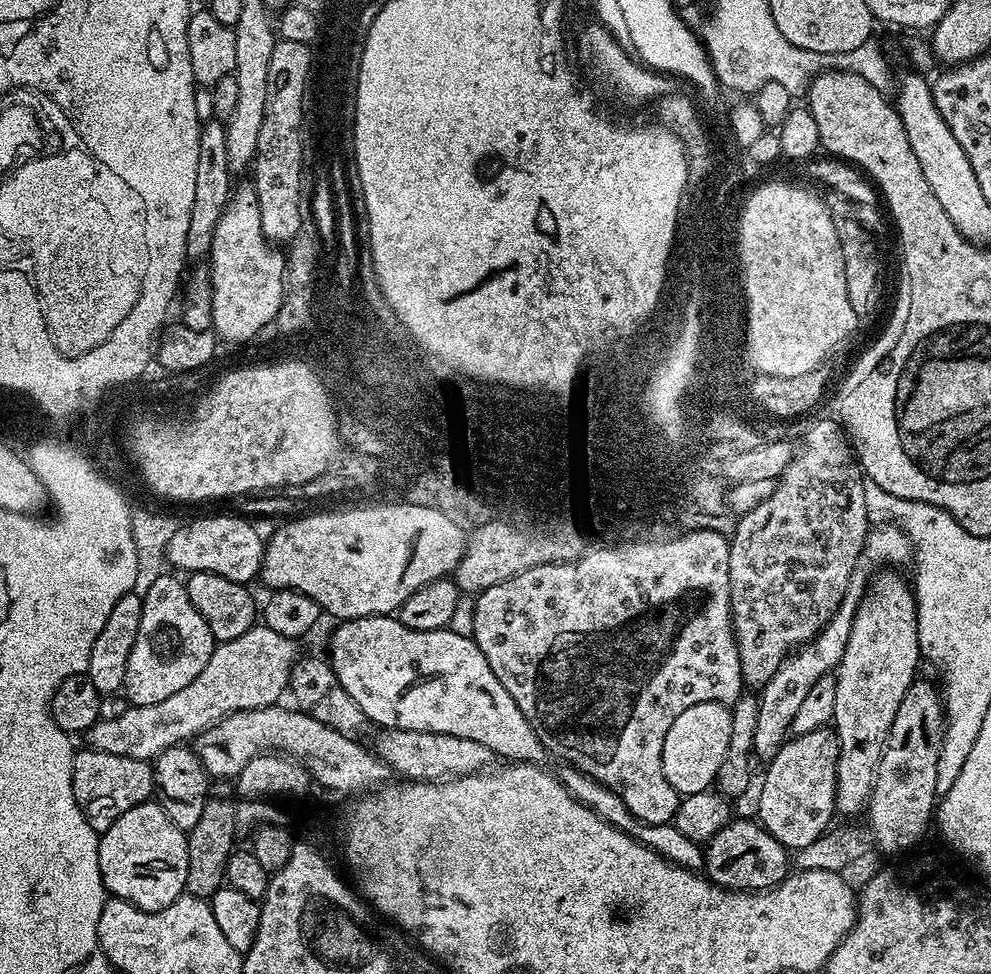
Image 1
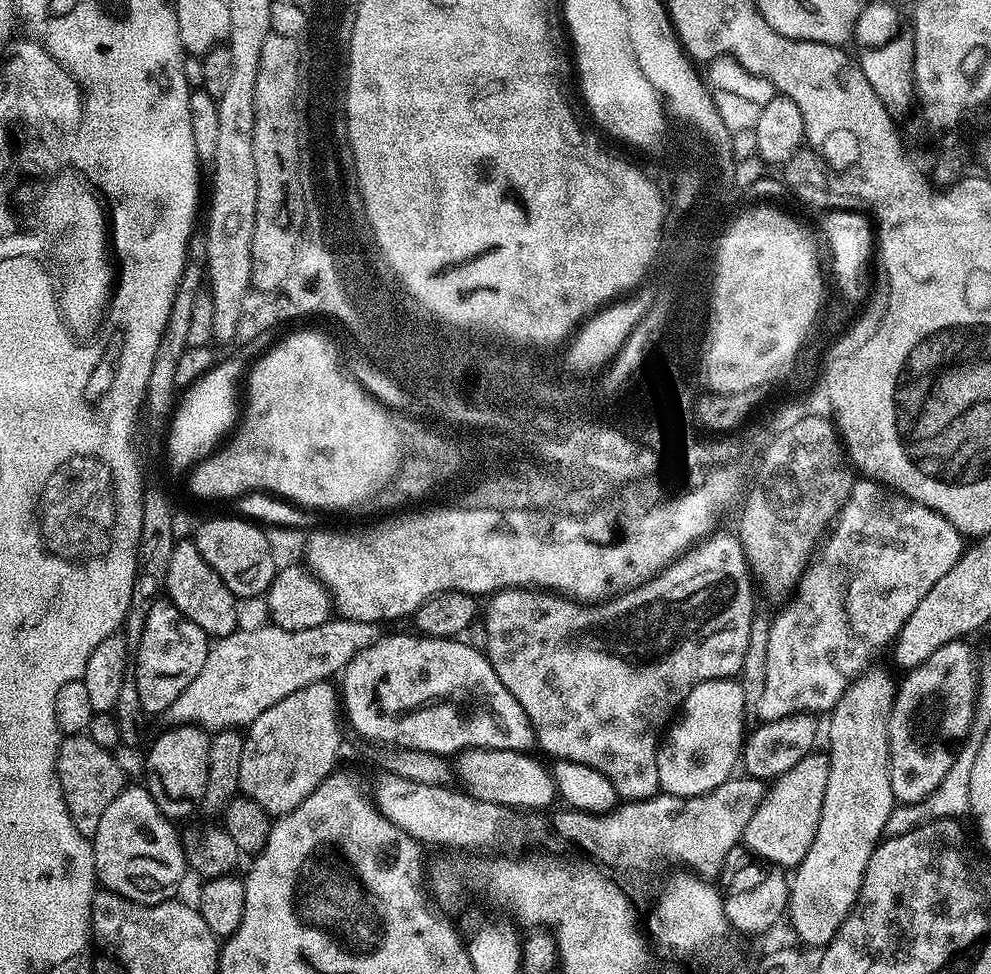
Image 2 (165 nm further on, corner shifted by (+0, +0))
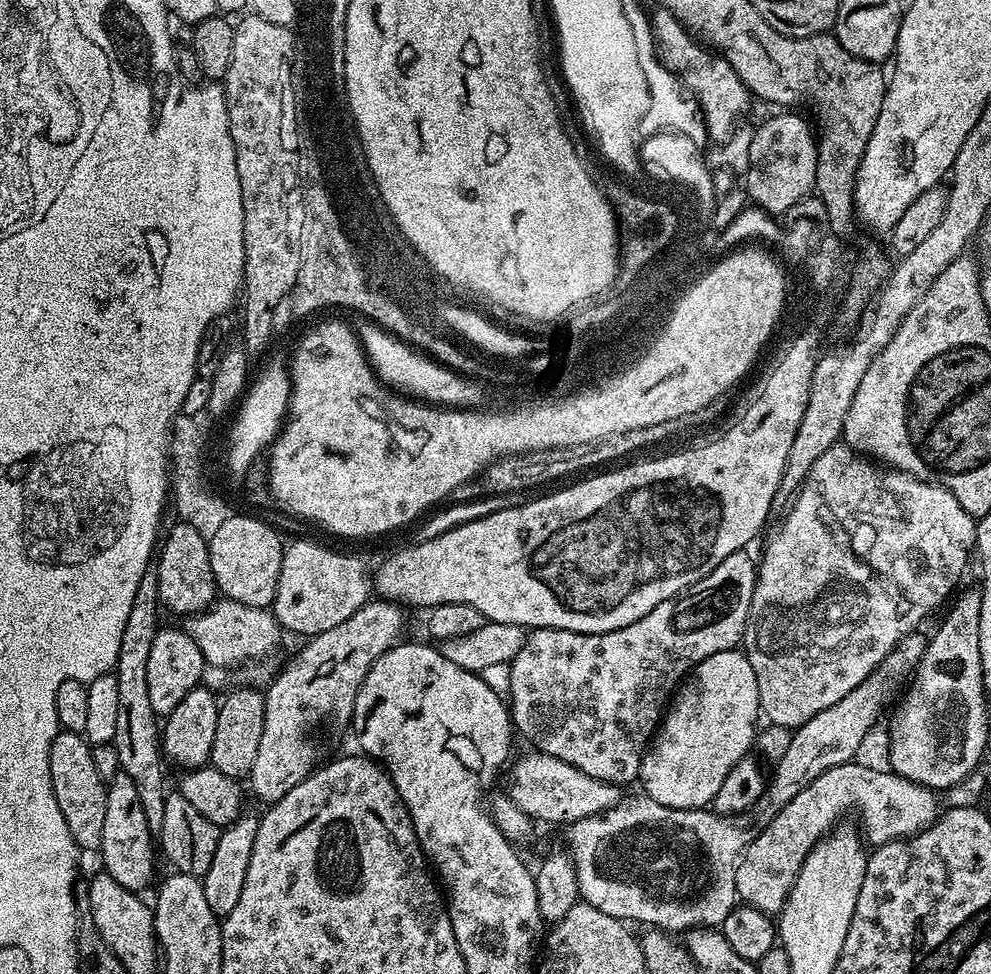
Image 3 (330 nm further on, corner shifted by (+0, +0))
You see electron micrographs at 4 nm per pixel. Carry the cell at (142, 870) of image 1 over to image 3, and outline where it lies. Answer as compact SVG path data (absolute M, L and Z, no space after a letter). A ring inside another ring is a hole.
M119 771L114 779L107 781L107 785L106 822L102 822L102 846L98 856L99 859L104 859L103 871L107 872L110 878L114 878L118 886L140 894L156 872L158 852L154 847L154 834L148 828L146 814L142 814L138 790L134 790L134 782L130 782L128 775Z

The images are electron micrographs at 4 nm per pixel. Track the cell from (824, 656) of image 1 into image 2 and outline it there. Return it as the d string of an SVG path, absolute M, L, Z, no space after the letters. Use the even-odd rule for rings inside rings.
M857 479L853 483L848 500L837 512L830 531L823 537L818 551L809 560L804 572L801 573L800 581L796 584L790 596L792 601L780 613L775 613L772 616L770 642L766 645L766 686L762 690L760 699L755 701L754 704L757 714L760 715L759 719L767 721L800 713L831 713L832 709L836 707L836 703L844 697L844 692L848 689L849 684L857 676L863 676L865 672L869 671L871 664L868 663L884 647L885 651L895 641L896 636L906 622L906 618L910 618L910 614L914 614L914 606L918 606L918 602L922 602L922 598L926 598L930 586L934 586L934 582L938 582L938 578L942 578L942 574L946 574L946 570L950 570L954 566L954 562L958 562L960 553L965 551L965 548L965 537L961 536L959 530L949 522L947 516L914 502L909 496L902 496L891 488L885 488L883 484L878 484L875 480Z

